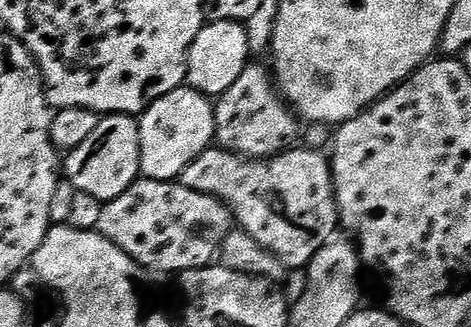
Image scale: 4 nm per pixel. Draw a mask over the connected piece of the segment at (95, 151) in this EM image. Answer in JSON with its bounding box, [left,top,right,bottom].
[62,114,141,203]

